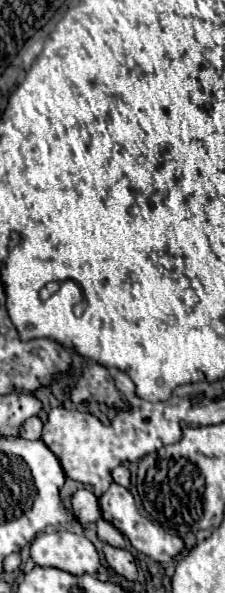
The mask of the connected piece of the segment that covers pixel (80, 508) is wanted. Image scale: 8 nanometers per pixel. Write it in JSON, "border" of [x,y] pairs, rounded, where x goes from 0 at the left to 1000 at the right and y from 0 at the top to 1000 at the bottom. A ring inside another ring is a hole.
{"border":[[[356,825],[329,841],[320,841],[320,862],[338,868],[338,875],[382,885],[382,882],[418,882],[453,872],[453,862],[444,862],[444,848],[436,848],[436,838],[391,828],[391,825]]]}

